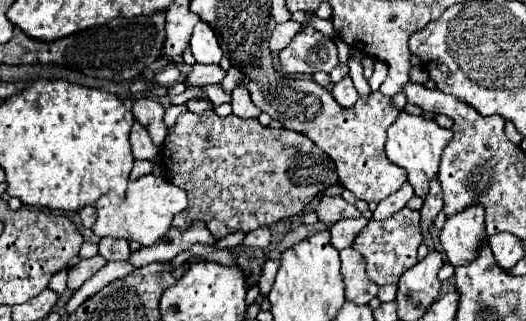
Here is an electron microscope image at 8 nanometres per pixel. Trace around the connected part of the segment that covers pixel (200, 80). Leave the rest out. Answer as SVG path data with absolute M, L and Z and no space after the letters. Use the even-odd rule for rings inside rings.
M195 63L191 73L185 77L187 87L205 87L205 85L215 85L221 83L225 77L225 71L219 65L199 65Z

